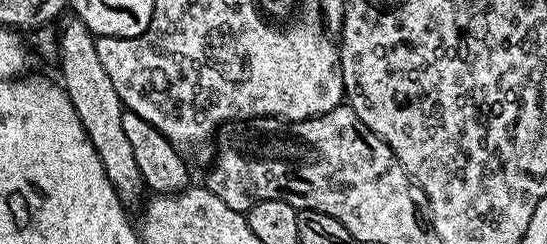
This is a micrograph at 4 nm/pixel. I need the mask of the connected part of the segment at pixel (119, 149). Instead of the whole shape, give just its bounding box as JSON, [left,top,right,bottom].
[56,19,146,207]

